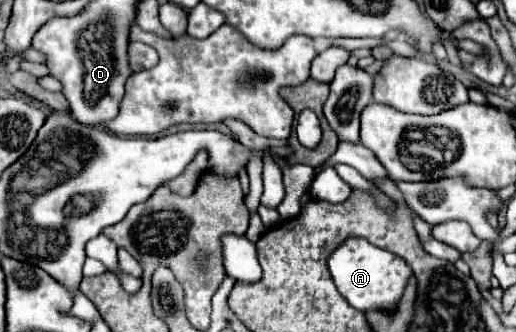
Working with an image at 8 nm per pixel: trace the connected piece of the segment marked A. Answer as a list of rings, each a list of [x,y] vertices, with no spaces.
[[[349,237],[345,239],[329,257],[329,271],[335,281],[337,291],[347,299],[347,303],[359,311],[381,311],[393,313],[397,303],[403,297],[409,277],[413,275],[411,267],[397,255],[371,245],[367,239]]]

